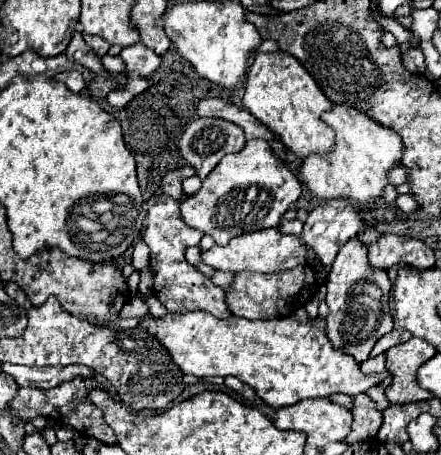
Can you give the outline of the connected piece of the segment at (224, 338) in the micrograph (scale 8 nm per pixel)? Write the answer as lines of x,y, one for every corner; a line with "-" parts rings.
305,308
275,320
247,320
237,316
219,320
207,312
167,314
165,318
147,316
141,328
157,336
185,374
197,378
237,376
271,408
283,408
305,398
331,394
363,394
389,376
387,372
363,374
355,358
331,346
325,334
325,320
309,318

